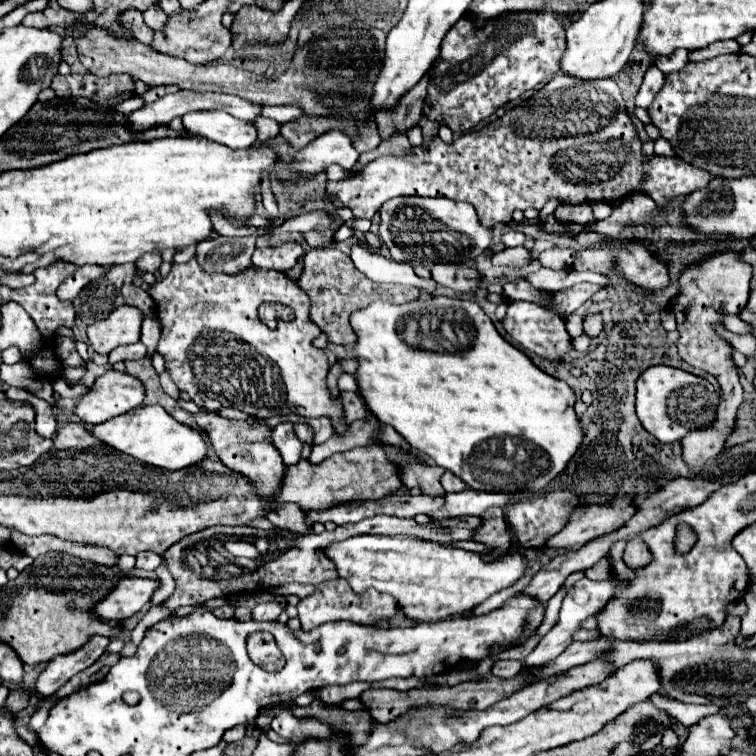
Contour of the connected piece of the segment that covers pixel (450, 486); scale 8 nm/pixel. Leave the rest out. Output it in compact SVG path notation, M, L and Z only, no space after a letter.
M444 471L440 483L442 483L442 487L444 487L446 493L458 493L458 491L464 491L466 489L466 483L460 477L452 475L450 471Z

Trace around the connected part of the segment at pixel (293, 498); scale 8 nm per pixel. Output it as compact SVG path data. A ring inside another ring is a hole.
M366 445L344 453L334 453L320 465L300 461L292 467L286 467L286 475L282 479L282 487L276 501L290 501L296 503L302 511L310 511L328 509L332 505L342 505L350 501L382 499L402 487L404 485L400 479L400 465L388 459L382 445Z

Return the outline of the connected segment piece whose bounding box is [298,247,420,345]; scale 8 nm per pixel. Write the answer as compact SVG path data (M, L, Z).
M332 247L310 249L304 255L304 271L298 279L298 287L310 297L312 323L316 323L320 331L326 333L328 341L334 345L352 345L356 341L356 333L352 333L352 327L348 321L352 311L362 309L370 301L376 301L376 299L384 299L390 303L408 303L420 297L420 291L416 287L400 287L400 297L378 293L374 289L374 283L354 267L352 259L340 249L332 249Z

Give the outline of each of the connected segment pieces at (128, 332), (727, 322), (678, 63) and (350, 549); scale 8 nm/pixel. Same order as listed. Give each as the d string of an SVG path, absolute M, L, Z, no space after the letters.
M118 307L106 319L96 321L86 329L88 345L100 355L108 355L120 345L140 341L140 325L142 313L136 311L136 307Z
M722 315L720 317L720 321L724 323L724 327L726 329L730 329L732 333L744 333L744 335L748 335L750 331L748 331L748 327L744 327L744 323L740 323L740 319L738 317L734 317L734 315Z
M676 49L672 55L656 57L656 59L654 59L654 65L656 65L660 71L664 71L666 75L672 73L672 71L682 69L686 63L688 63L688 51L686 51L686 49Z
M358 535L358 537L350 537L346 541L340 541L340 543L332 543L326 549L326 555L328 555L328 559L332 559L336 563L338 575L342 579L346 579L356 593L362 593L368 587L374 587L380 593L394 595L402 613L416 621L440 621L450 615L470 613L478 603L482 603L484 599L488 599L494 593L498 593L500 589L510 587L514 581L518 581L526 571L526 559L520 553L504 555L496 561L486 563L484 559L480 559L478 553L462 551L462 549L454 549L454 547L442 547L438 543L412 539L406 535L396 535L396 537Z

